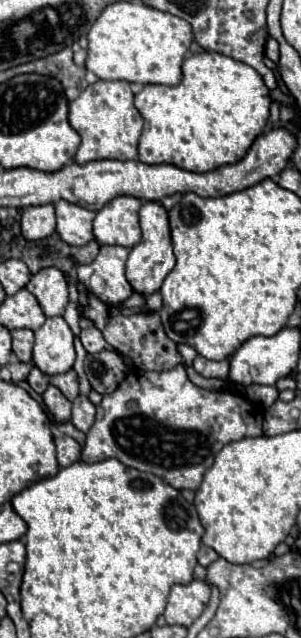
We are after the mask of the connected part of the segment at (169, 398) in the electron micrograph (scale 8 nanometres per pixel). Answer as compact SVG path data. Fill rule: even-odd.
M176 366L166 372L144 372L132 370L118 386L114 394L106 394L96 408L96 422L86 434L86 444L82 448L84 462L100 462L106 458L116 458L128 468L152 472L160 476L170 486L184 490L196 490L202 482L202 474L214 462L214 454L222 450L228 442L242 440L248 436L262 436L262 408L256 410L246 398L224 390L204 390L192 384L186 376L184 366Z

